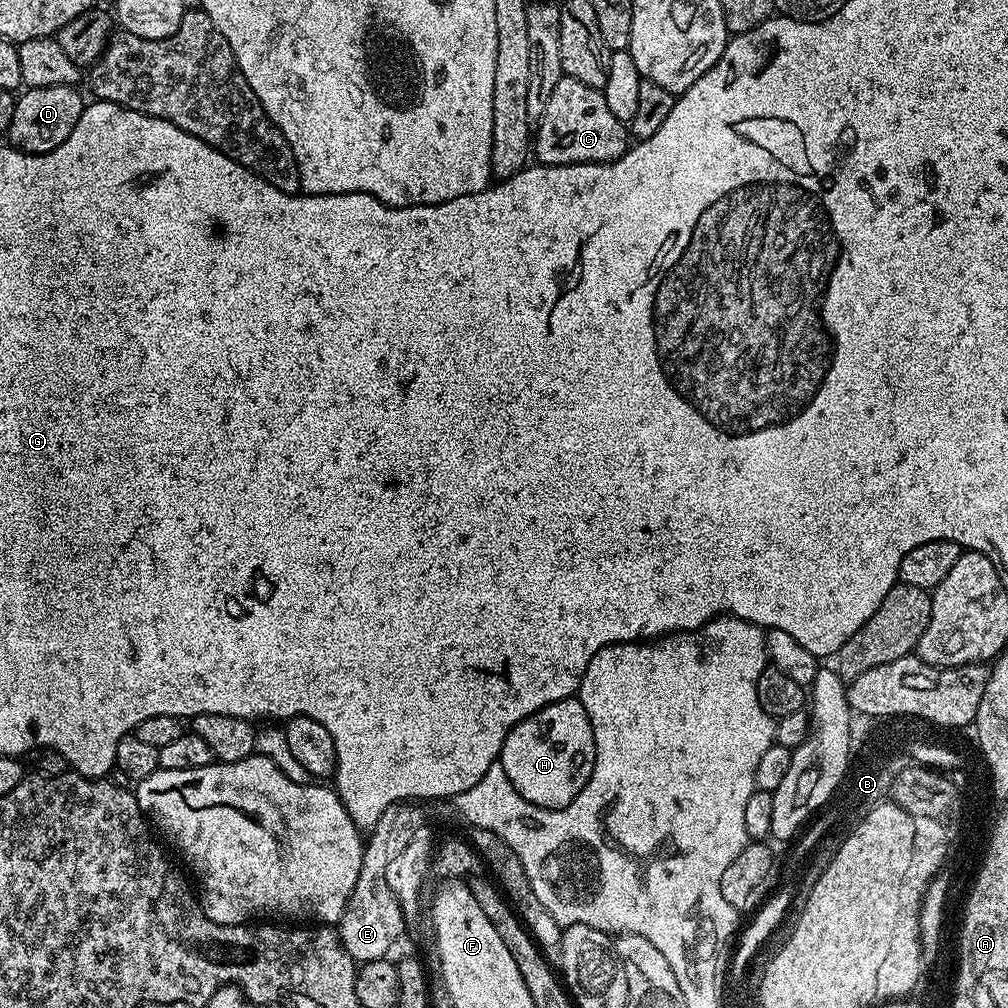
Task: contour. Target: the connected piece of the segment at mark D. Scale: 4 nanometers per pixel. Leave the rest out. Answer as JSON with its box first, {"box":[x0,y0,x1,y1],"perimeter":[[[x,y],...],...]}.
{"box":[6,84,86,154],"perimeter":[[[67,84],[21,91],[14,106],[14,122],[10,122],[10,130],[6,133],[7,143],[29,154],[49,152],[62,146],[84,113],[86,100],[80,97],[80,90],[79,87]]]}

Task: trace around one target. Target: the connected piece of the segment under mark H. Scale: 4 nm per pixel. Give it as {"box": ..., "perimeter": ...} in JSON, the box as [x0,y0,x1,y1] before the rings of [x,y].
{"box":[499,698,596,808],"perimeter":[[[578,698],[548,704],[508,731],[499,764],[514,790],[540,808],[565,808],[586,787],[594,770],[596,747],[590,718]]]}

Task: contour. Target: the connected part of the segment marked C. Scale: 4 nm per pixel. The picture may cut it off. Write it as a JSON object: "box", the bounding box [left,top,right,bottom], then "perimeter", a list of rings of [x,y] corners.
{"box":[534,76,630,164],"perimeter":[[[563,76],[554,86],[550,98],[544,103],[544,112],[534,128],[534,156],[541,164],[611,164],[630,147],[630,132],[625,121],[614,118],[610,106],[606,106],[603,91],[591,88],[578,78]]]}

